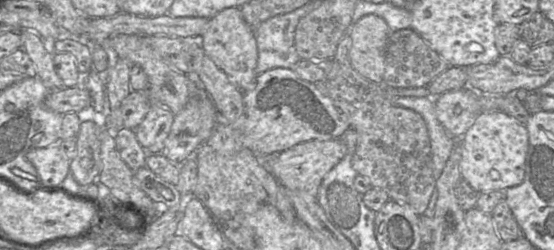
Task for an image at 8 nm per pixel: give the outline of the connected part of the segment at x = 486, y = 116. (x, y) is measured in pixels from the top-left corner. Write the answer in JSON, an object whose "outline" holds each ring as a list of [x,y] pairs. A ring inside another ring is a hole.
{"outline":[[[503,111],[482,112],[460,138],[460,172],[479,193],[505,191],[520,185],[525,178],[529,136],[526,125]]]}

